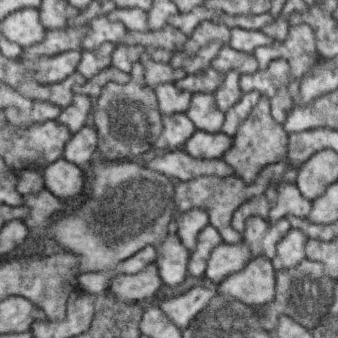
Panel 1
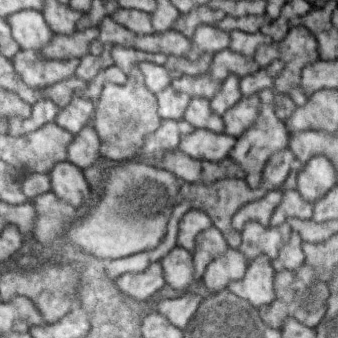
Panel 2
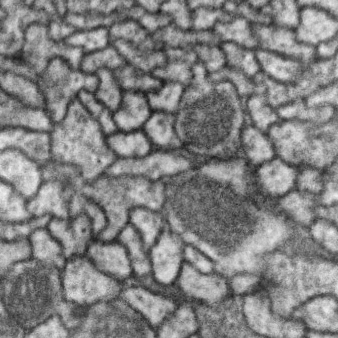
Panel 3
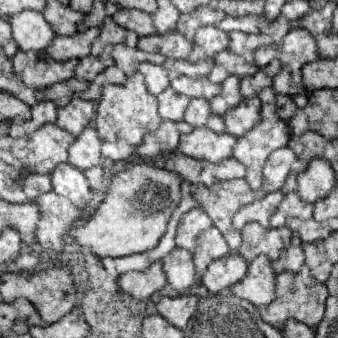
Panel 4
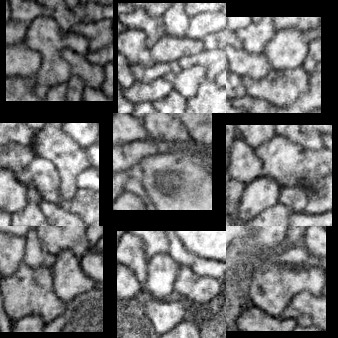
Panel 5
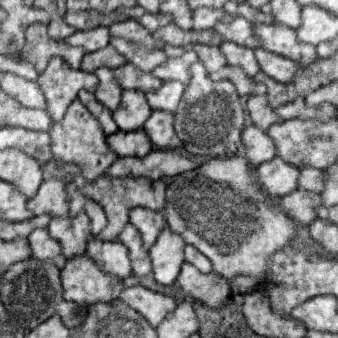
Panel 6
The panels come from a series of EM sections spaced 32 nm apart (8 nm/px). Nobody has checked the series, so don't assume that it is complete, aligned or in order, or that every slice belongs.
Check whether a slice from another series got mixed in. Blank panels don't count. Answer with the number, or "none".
none

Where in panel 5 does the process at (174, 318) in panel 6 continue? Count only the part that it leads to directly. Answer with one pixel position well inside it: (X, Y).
(183, 337)

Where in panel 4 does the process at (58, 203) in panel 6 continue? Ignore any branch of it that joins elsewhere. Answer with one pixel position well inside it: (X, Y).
(292, 207)

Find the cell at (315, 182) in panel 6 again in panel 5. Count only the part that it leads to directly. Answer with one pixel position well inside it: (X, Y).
(295, 200)

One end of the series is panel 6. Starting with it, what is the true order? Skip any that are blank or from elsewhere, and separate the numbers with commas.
6, 3, 1, 2, 4, 5

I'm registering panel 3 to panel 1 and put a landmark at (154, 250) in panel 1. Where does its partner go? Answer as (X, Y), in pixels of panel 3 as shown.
(183, 250)

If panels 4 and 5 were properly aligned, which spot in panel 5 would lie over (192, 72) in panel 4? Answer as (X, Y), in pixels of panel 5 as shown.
(150, 75)

